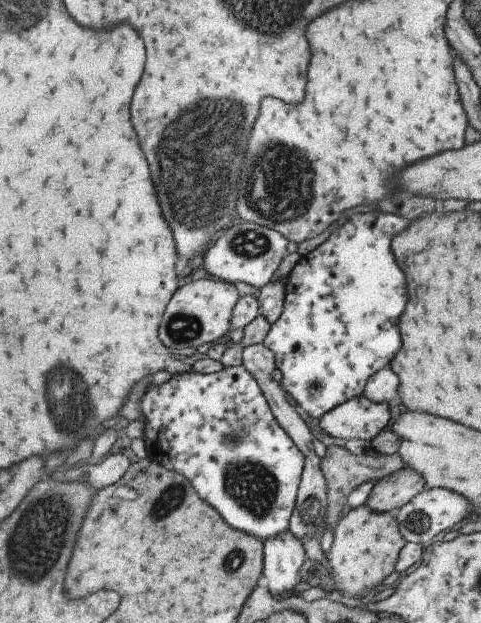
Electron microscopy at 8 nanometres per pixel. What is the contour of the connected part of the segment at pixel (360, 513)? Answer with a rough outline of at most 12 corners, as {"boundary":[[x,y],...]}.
{"boundary":[[354,507],[325,557],[332,591],[361,599],[394,571],[391,513]]}

